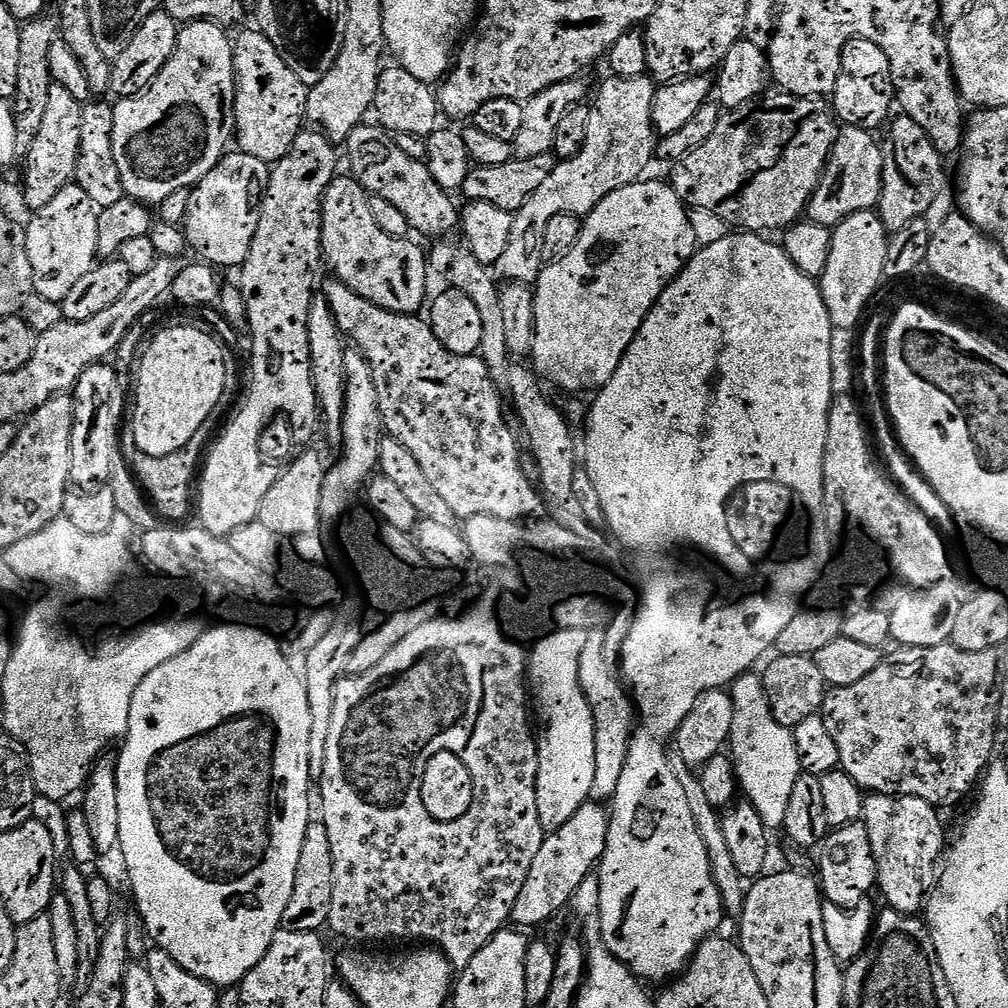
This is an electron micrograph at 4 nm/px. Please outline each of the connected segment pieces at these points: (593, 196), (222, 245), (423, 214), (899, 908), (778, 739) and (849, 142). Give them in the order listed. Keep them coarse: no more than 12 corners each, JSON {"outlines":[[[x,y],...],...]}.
{"outlines":[[[608,78],[582,151],[513,215],[497,277],[535,285],[554,214],[583,218],[658,152],[657,85]],[[229,151],[188,193],[182,231],[217,269],[239,269],[270,168]],[[348,136],[348,168],[398,206],[409,229],[444,238],[461,209],[424,160]],[[869,795],[862,823],[893,912],[926,903],[944,848],[937,805]],[[763,687],[735,689],[730,757],[767,829],[786,822],[802,773],[793,729]],[[869,129],[837,131],[807,219],[833,229],[871,212],[884,150]]]}

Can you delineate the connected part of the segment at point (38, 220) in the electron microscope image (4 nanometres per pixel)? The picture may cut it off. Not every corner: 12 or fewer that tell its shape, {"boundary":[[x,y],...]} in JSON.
{"boundary":[[75,182],[42,204],[24,249],[58,302],[97,263],[98,209]]}

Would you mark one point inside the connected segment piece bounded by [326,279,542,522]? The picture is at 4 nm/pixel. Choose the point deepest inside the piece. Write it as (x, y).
(446, 409)

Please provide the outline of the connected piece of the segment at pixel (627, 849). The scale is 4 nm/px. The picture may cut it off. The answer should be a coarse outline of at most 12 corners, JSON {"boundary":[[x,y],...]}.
{"boundary":[[655,610],[598,865],[601,941],[668,982],[726,920],[670,741],[773,635]]}

